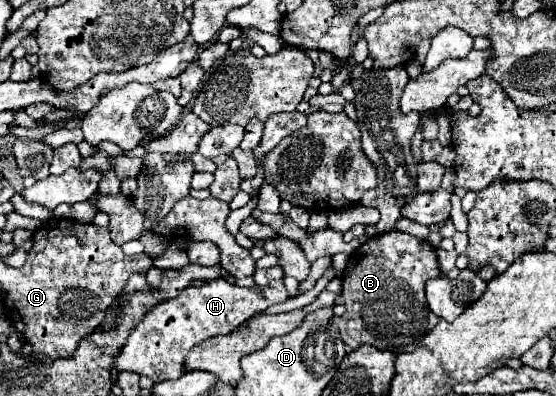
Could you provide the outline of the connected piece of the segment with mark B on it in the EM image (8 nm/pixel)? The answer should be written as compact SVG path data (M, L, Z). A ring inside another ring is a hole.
M399 230L377 234L351 254L343 274L343 292L341 292L347 310L343 316L335 316L331 322L339 328L341 340L353 350L363 344L373 344L375 348L389 350L393 354L413 352L421 344L421 338L427 332L431 332L431 328L435 328L435 324L439 322L439 318L431 312L425 300L425 282L439 276L441 270L437 262L437 252L427 240L419 240Z

